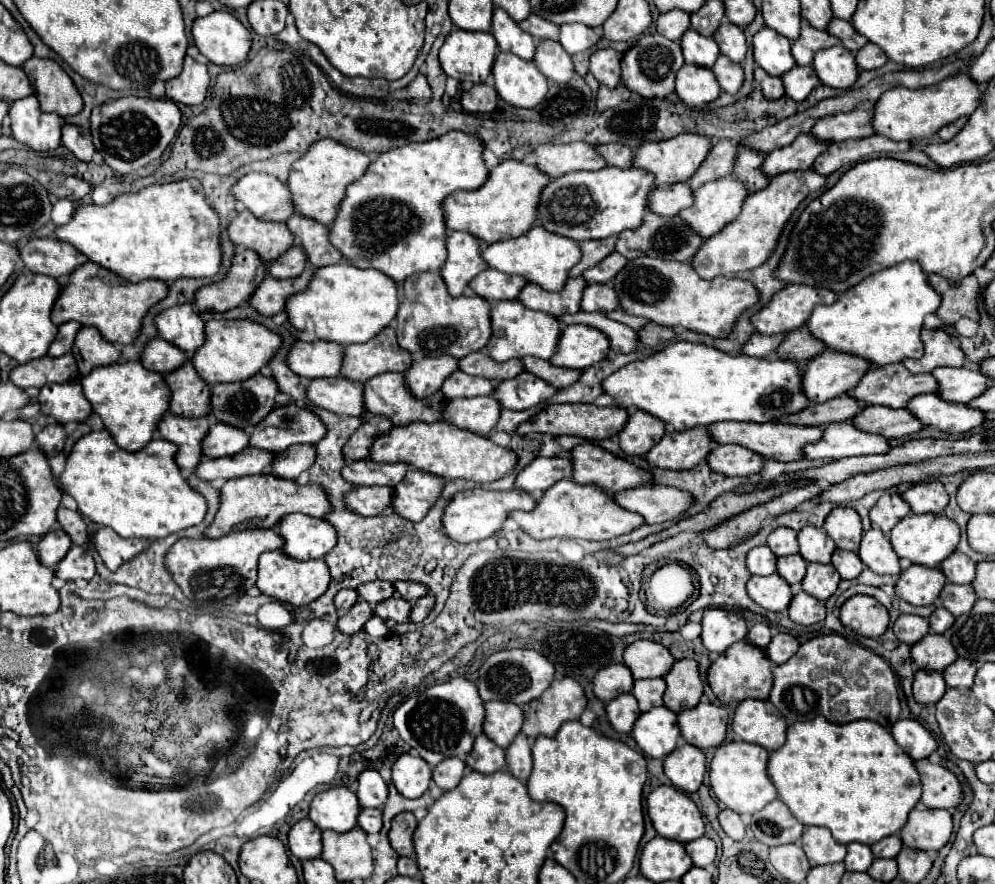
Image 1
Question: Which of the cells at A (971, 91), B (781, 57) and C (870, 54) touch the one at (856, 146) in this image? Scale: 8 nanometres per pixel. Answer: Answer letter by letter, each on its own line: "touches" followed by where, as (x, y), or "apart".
A: touches (892, 139)
B: apart
C: apart

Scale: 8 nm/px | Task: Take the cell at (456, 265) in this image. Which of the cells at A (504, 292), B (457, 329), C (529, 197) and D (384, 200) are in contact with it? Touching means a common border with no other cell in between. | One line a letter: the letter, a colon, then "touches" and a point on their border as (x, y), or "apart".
A: touches (473, 278)
B: touches (446, 288)
C: touches (467, 232)
D: touches (446, 252)

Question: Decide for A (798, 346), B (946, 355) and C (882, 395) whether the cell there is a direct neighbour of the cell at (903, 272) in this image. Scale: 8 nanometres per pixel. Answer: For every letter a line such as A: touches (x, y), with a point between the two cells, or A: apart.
A: touches (814, 336)
B: touches (923, 348)
C: touches (887, 365)

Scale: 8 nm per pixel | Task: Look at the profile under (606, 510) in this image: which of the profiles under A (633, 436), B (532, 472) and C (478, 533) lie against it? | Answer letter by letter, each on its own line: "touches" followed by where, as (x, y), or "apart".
A: apart
B: touches (552, 485)
C: touches (525, 510)

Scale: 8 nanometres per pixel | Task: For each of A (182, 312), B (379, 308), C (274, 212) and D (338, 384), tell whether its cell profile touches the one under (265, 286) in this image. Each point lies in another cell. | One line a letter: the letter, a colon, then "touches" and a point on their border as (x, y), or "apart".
A: apart
B: touches (298, 291)
C: apart
D: apart

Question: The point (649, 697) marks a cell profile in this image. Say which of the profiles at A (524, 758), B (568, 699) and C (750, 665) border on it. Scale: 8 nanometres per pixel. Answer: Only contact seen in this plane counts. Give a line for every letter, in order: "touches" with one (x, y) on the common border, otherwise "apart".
A: apart
B: apart
C: apart

